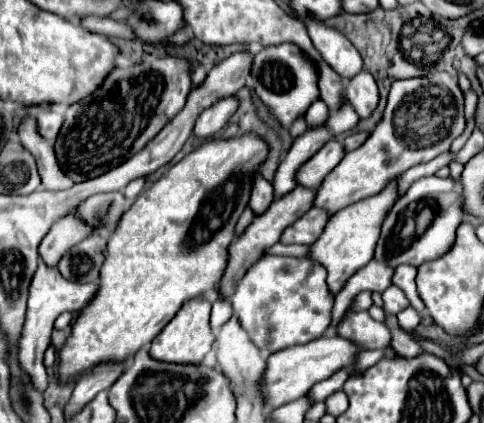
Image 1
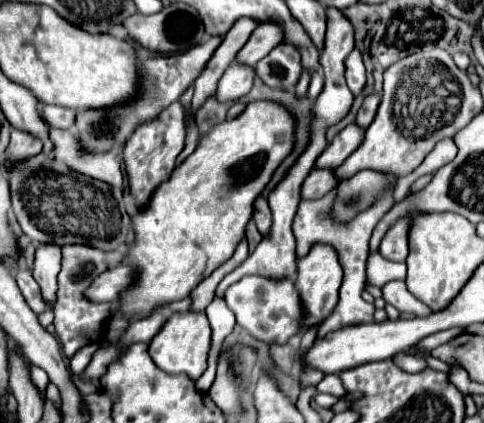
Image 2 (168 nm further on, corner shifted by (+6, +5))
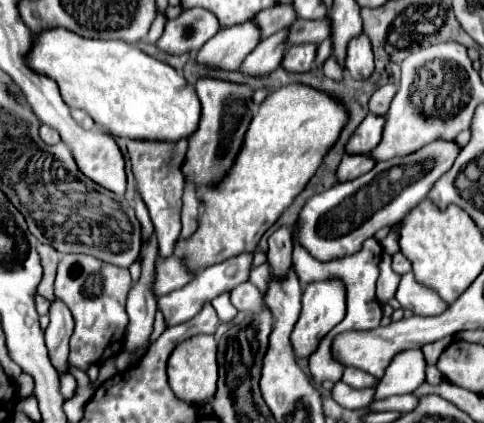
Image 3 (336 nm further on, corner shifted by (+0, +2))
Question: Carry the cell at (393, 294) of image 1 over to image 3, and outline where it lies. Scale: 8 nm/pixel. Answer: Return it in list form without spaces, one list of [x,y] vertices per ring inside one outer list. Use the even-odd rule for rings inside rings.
[[[412,272],[402,276],[398,292],[396,292],[396,300],[400,302],[400,306],[404,310],[412,310],[418,316],[436,316],[448,308],[448,304],[444,304],[436,296],[436,292],[432,292],[432,290],[428,292],[428,288],[418,284],[414,280]]]

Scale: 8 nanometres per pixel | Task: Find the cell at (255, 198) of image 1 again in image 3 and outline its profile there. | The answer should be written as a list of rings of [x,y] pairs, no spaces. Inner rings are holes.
[[[280,226],[268,238],[268,264],[276,278],[284,278],[292,264],[292,232],[288,226]]]

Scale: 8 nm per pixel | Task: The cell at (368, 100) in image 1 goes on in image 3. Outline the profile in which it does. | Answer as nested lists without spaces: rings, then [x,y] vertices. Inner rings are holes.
[[[362,34],[348,44],[346,70],[354,80],[368,80],[374,70],[374,56],[368,38]]]

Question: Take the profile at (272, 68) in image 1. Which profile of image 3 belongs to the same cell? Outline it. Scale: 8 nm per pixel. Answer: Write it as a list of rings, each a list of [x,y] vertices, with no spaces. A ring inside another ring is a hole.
[[[316,44],[290,46],[290,48],[284,52],[284,58],[282,58],[282,64],[280,64],[280,66],[282,66],[286,72],[302,74],[302,72],[312,70],[314,56],[316,56]]]

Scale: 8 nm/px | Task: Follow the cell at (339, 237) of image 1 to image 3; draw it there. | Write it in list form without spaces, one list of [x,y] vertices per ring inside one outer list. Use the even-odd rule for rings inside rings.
[[[340,278],[306,284],[302,294],[302,314],[292,332],[292,346],[296,356],[308,358],[310,352],[318,346],[320,338],[324,338],[324,334],[328,334],[344,318],[344,314],[346,314],[346,286],[344,282],[340,282]]]

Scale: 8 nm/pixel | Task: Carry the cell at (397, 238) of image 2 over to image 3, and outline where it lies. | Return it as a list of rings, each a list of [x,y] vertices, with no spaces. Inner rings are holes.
[[[396,252],[396,254],[392,256],[392,270],[398,272],[398,274],[406,274],[406,272],[410,272],[410,270],[412,270],[410,260],[408,260],[402,252]]]

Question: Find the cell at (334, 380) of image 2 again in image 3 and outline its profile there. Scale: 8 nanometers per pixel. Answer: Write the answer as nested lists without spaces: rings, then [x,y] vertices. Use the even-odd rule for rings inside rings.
[[[404,350],[396,354],[386,368],[384,378],[376,386],[374,399],[381,400],[392,394],[410,394],[425,382],[426,361],[422,350]]]

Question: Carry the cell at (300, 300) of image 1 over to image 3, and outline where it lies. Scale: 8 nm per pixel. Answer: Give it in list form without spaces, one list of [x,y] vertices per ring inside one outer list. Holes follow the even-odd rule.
[[[242,282],[240,286],[236,286],[230,292],[230,300],[242,312],[260,312],[266,308],[262,292],[250,282]]]

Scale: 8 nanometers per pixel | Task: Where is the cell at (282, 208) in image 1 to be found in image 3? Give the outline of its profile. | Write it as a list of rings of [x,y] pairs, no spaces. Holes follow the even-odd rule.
[[[356,154],[356,156],[344,156],[342,162],[338,164],[336,170],[336,180],[338,182],[348,182],[354,180],[362,174],[366,174],[368,170],[372,170],[376,162],[372,162],[372,158],[368,158],[366,154]]]

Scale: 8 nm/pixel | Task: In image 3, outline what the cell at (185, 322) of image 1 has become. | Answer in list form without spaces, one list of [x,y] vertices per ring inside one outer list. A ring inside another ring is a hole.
[[[198,334],[184,342],[180,342],[170,358],[168,358],[168,380],[174,394],[190,404],[210,400],[216,392],[216,380],[218,380],[218,364],[216,364],[216,338],[214,334]]]

